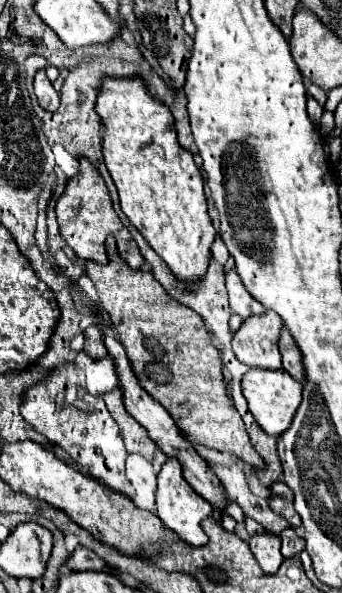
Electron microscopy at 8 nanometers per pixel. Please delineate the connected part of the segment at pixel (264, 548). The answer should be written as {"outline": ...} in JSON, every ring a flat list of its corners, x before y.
{"outline":[[262,531,258,535,252,535,248,545,250,545,250,549,252,549,252,553,264,573,274,575,274,571,280,569,284,557,280,553,280,539,276,535]]}

